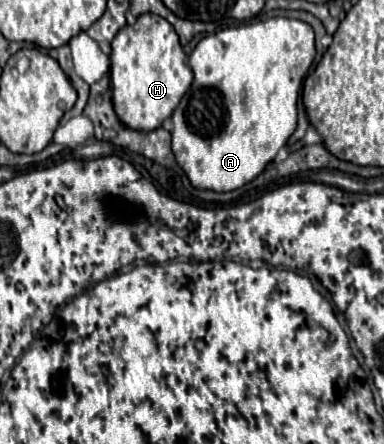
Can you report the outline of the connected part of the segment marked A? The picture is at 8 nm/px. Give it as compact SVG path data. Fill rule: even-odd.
M272 17L272 19L264 19L264 21L250 21L250 23L242 23L242 25L236 25L236 27L228 27L228 29L222 29L222 31L214 33L214 35L204 37L196 45L196 49L192 51L192 55L188 59L188 65L194 71L194 83L188 89L188 93L182 97L180 105L174 111L176 119L174 119L174 129L172 129L172 151L176 155L178 165L184 169L184 173L188 175L190 183L196 189L234 191L234 189L240 189L242 185L254 181L264 171L264 167L276 157L276 153L280 151L280 147L286 145L288 137L296 129L296 117L298 117L296 103L298 103L298 95L300 95L304 77L306 77L308 69L314 63L314 55L316 55L316 47L314 47L314 31L312 31L312 27L308 23L304 23L304 21L286 19L286 17Z

